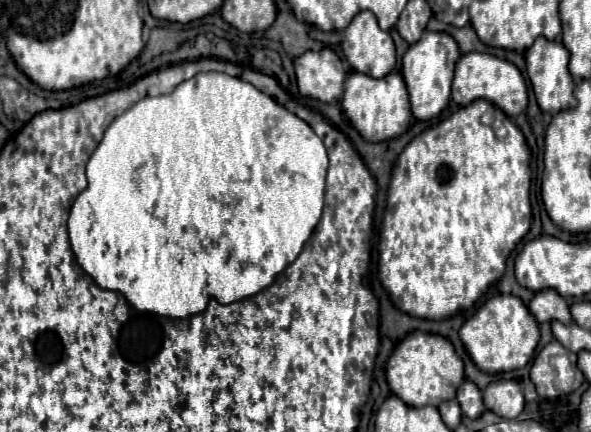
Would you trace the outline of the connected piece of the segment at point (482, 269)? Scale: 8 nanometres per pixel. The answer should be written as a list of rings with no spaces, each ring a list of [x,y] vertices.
[[[477,99],[477,101],[469,103],[467,107],[461,107],[449,119],[445,119],[439,125],[417,135],[403,149],[403,153],[399,155],[399,159],[393,167],[389,195],[387,195],[387,209],[385,209],[385,217],[383,217],[383,231],[381,231],[381,241],[379,241],[379,279],[381,279],[381,285],[385,287],[385,291],[391,295],[393,305],[411,317],[429,319],[429,321],[441,321],[461,309],[469,309],[489,289],[491,283],[495,283],[503,277],[505,261],[507,261],[509,253],[527,235],[527,231],[531,227],[529,185],[531,185],[529,147],[525,143],[521,129],[501,109],[497,109],[497,105],[493,105],[485,99]]]

